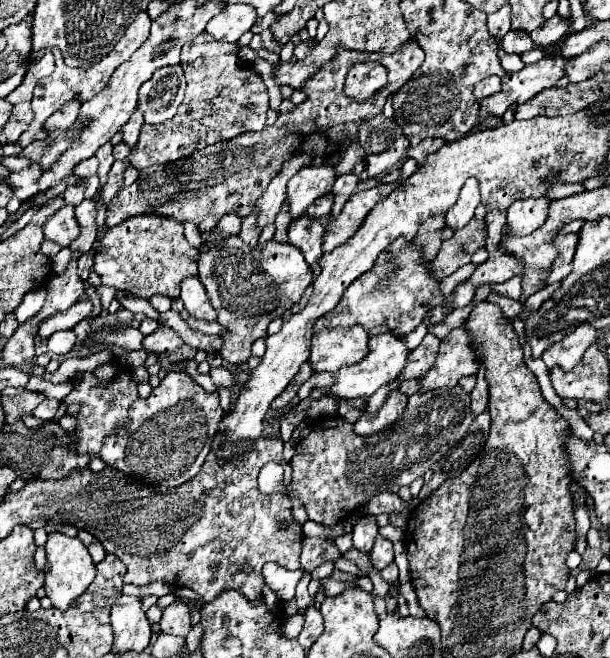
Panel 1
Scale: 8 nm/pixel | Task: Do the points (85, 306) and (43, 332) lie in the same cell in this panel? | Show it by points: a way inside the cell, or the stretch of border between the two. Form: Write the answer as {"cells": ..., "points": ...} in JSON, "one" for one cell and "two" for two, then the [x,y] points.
{"cells":"one","points":[[65,321]]}

